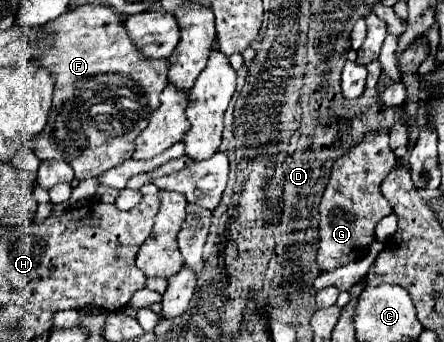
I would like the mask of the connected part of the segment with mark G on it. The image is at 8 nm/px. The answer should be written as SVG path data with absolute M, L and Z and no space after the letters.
M387 132L367 134L357 148L335 160L329 184L319 204L317 266L321 272L333 272L339 266L345 266L367 254L367 246L375 240L375 224L391 212L391 206L383 198L379 186L395 164L397 158L389 148Z

